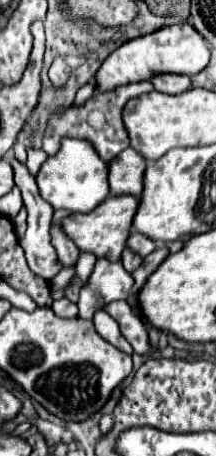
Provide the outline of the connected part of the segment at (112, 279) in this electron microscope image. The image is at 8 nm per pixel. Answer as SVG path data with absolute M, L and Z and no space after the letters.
M106 258L96 260L96 268L90 276L90 284L82 288L78 308L80 318L92 318L94 310L112 300L126 300L134 286L134 278L124 270L122 262L110 262Z

